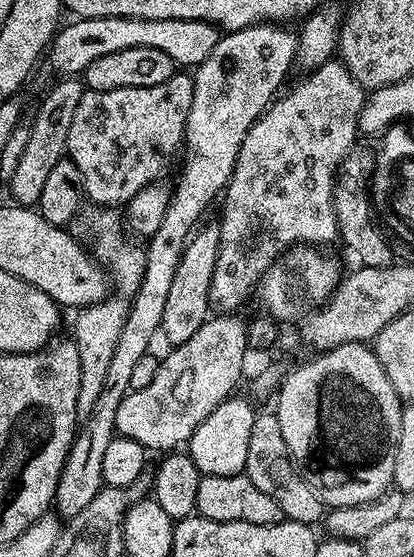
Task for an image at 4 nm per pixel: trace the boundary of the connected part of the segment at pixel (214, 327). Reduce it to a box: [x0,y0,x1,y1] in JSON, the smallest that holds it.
[115,315,248,451]

